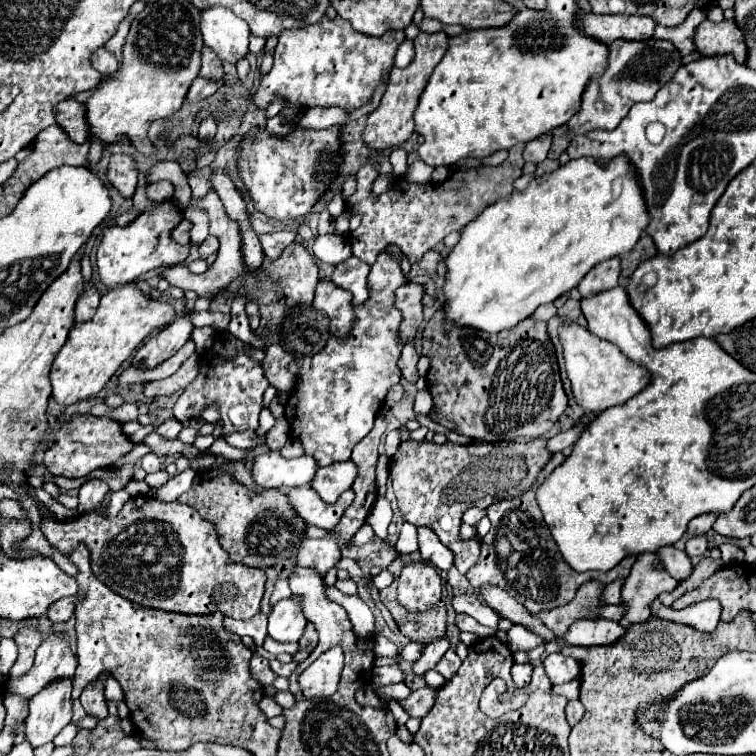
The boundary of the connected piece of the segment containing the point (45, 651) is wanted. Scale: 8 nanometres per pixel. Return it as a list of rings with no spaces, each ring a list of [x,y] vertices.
[[[52,633],[36,651],[34,667],[20,679],[14,679],[6,685],[8,691],[18,693],[26,699],[34,697],[46,683],[54,679],[74,677],[78,659],[70,649],[64,633]]]

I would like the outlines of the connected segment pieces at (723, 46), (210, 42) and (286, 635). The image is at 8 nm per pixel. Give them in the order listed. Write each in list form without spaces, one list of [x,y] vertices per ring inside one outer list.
[[[704,19],[696,29],[694,43],[702,55],[732,53],[738,63],[744,63],[748,55],[742,29],[734,23],[734,19],[724,19],[720,23]]]
[[[210,7],[202,11],[200,29],[206,47],[210,47],[222,61],[238,63],[250,53],[250,27],[226,7]]]
[[[298,597],[280,599],[268,617],[268,635],[276,641],[298,641],[304,633],[306,617],[302,615],[302,605]]]

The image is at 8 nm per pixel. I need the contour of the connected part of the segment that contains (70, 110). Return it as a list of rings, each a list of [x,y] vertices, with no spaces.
[[[66,99],[60,103],[58,109],[58,125],[68,133],[68,137],[76,143],[90,141],[90,129],[84,129],[86,123],[86,107],[84,103],[78,103],[74,99]]]

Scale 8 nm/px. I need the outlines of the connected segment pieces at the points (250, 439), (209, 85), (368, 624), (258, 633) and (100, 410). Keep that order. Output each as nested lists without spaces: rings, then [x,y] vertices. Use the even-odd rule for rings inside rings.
[[[242,431],[242,433],[225,435],[225,441],[232,447],[248,449],[248,447],[254,447],[254,445],[262,445],[266,441],[266,435],[258,435],[256,431]]]
[[[196,77],[194,83],[192,83],[190,89],[188,89],[186,101],[188,101],[188,103],[198,103],[198,101],[202,101],[202,99],[214,95],[220,85],[224,85],[224,81],[214,83],[214,81],[206,81],[206,79],[202,79],[202,77]]]
[[[326,586],[326,596],[346,609],[350,621],[354,623],[354,629],[358,629],[358,637],[370,637],[370,631],[374,629],[374,615],[358,595],[347,596],[334,586]]]
[[[260,613],[258,617],[254,615],[252,619],[248,619],[248,621],[234,621],[234,619],[224,619],[224,627],[230,631],[230,633],[238,633],[240,637],[244,637],[244,635],[250,635],[254,641],[256,641],[256,645],[260,647],[262,643],[264,643],[264,637],[266,637],[266,617],[268,615],[264,615],[264,613]]]
[[[126,401],[126,403],[122,403],[120,407],[112,409],[112,407],[104,405],[104,403],[98,403],[90,413],[94,413],[94,415],[106,415],[106,417],[116,419],[116,421],[120,421],[120,423],[126,423],[126,421],[136,421],[136,419],[138,419],[138,405]]]

